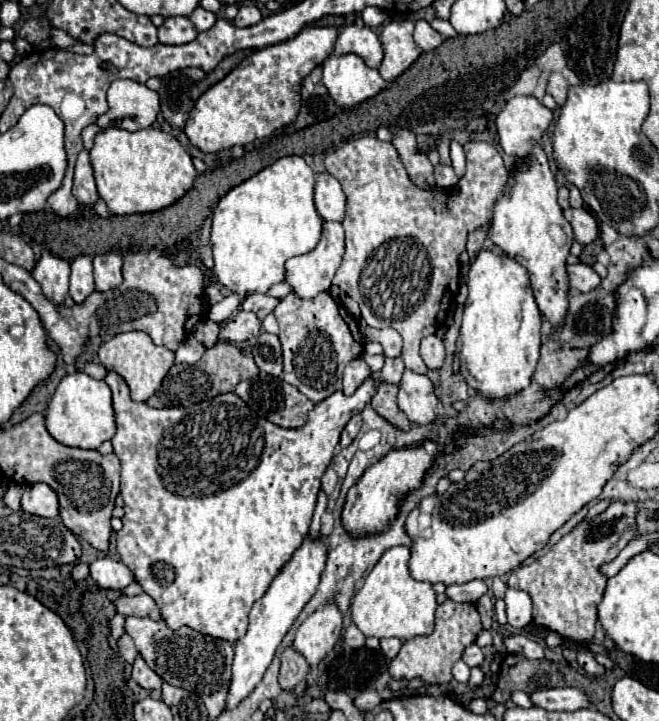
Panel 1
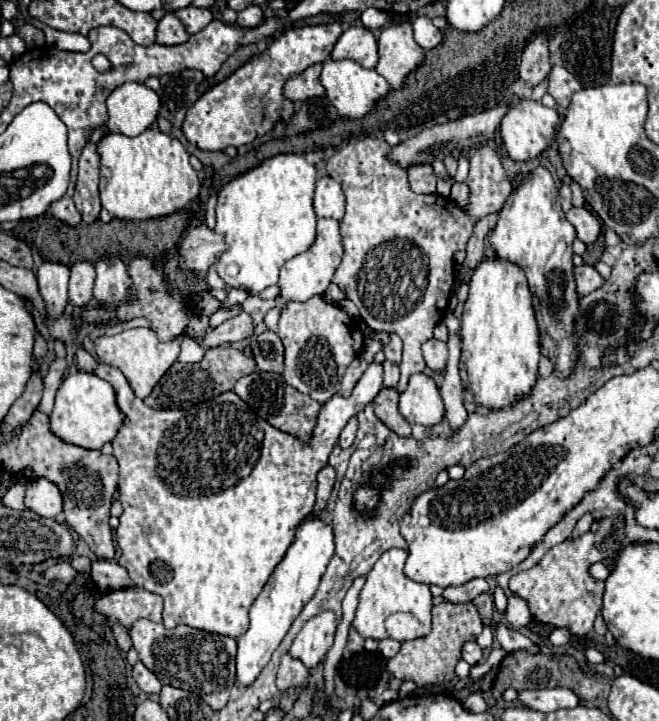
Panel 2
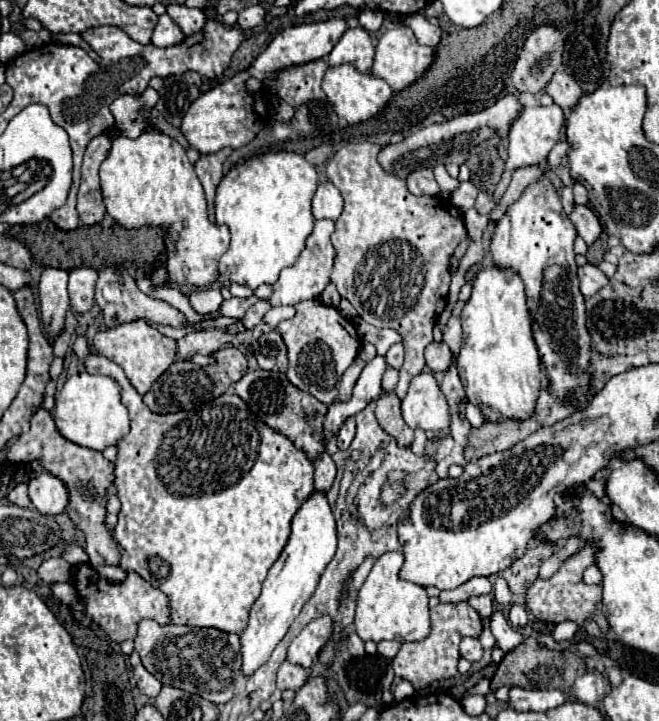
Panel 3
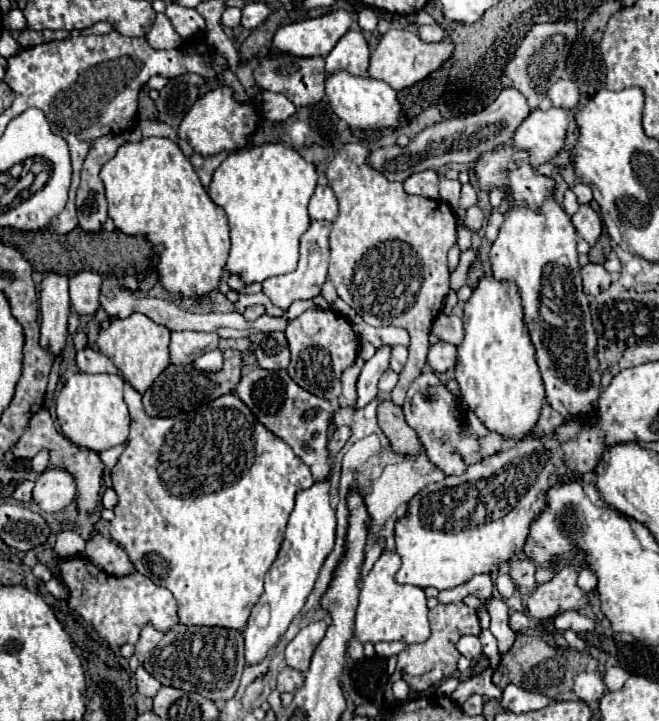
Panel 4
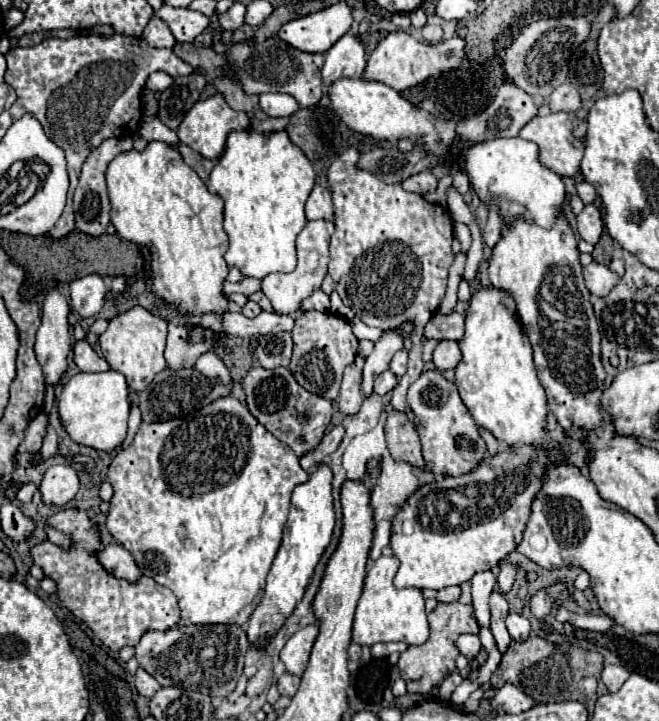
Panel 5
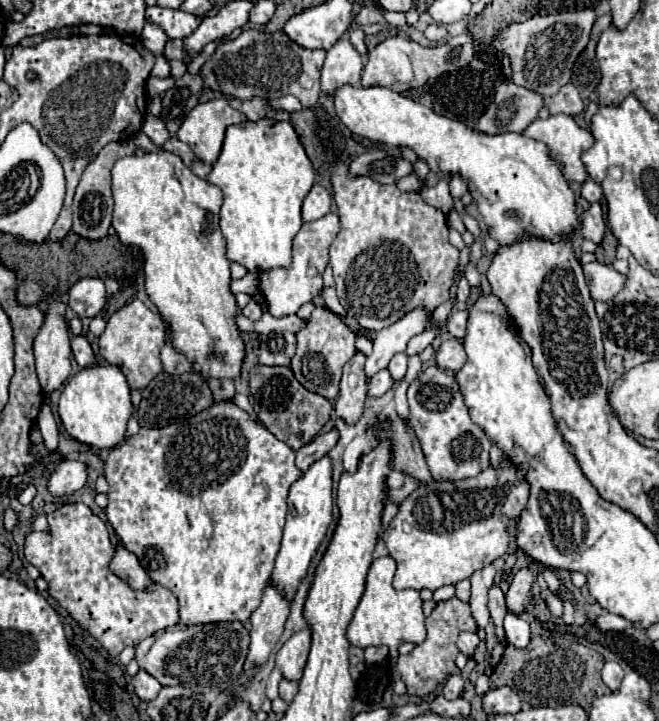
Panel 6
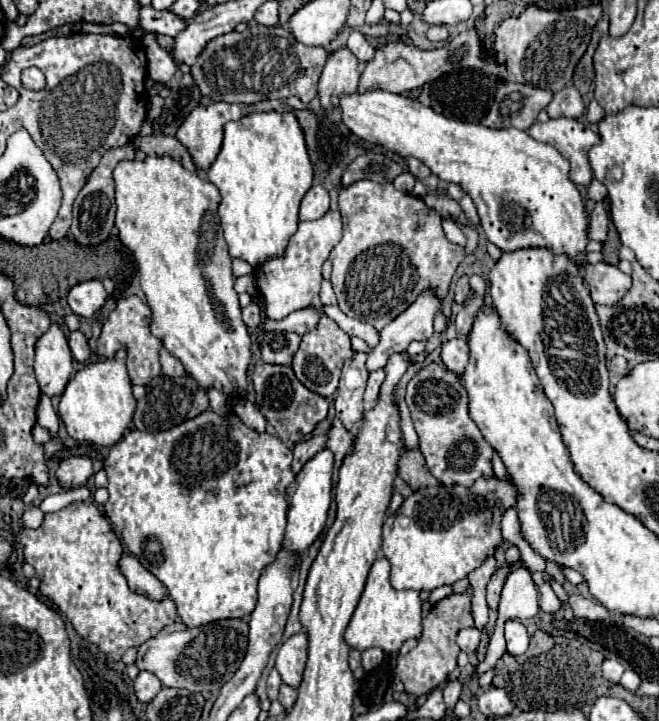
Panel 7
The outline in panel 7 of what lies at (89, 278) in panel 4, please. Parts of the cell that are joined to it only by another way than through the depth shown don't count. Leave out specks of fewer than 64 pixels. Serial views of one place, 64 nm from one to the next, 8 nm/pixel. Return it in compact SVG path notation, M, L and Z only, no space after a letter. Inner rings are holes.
M100 280L80 282L68 292L68 306L78 316L90 318L102 308L102 304L106 302L106 296L108 294L106 294L106 290L104 290Z

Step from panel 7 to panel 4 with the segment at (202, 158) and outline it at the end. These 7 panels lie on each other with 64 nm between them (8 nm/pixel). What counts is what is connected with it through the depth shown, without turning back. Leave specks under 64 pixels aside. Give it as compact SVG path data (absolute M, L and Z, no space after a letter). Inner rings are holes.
M218 86L216 90L208 92L206 96L198 98L190 112L184 116L178 136L182 140L188 140L194 152L202 156L214 156L220 152L232 152L238 146L244 146L246 140L252 136L260 122L260 112L254 104L238 104L232 96L232 90L226 86Z

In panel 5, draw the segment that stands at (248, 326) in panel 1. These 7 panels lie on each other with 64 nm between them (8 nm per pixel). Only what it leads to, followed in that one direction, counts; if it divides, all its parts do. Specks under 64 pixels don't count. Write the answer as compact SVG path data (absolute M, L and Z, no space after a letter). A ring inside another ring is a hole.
M168 320L168 340L166 340L164 358L170 370L192 368L194 362L212 348L214 348L214 342L200 342L200 344L188 342L186 330L178 326L176 320Z

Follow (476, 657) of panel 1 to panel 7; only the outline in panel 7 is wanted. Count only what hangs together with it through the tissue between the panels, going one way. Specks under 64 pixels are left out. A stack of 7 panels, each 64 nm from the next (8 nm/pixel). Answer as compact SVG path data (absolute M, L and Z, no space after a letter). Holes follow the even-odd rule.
M464 628L458 632L458 646L466 654L474 654L480 644L480 630L478 628Z

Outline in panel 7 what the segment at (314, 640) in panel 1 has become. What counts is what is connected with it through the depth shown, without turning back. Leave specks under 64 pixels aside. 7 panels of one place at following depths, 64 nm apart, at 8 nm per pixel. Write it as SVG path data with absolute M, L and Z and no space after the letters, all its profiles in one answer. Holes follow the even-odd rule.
M304 632L288 638L282 644L276 656L276 670L280 672L284 684L292 688L300 686L306 666L306 656L308 656L308 638Z

